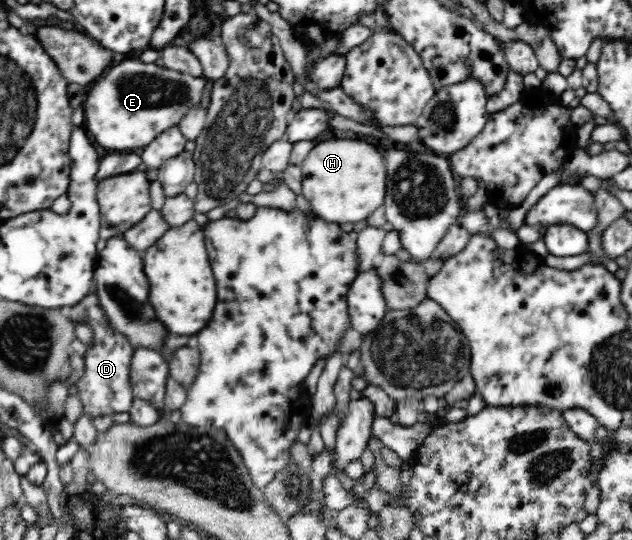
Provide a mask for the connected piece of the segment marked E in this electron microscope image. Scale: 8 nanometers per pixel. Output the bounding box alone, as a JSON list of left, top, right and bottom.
[84,55,207,152]

